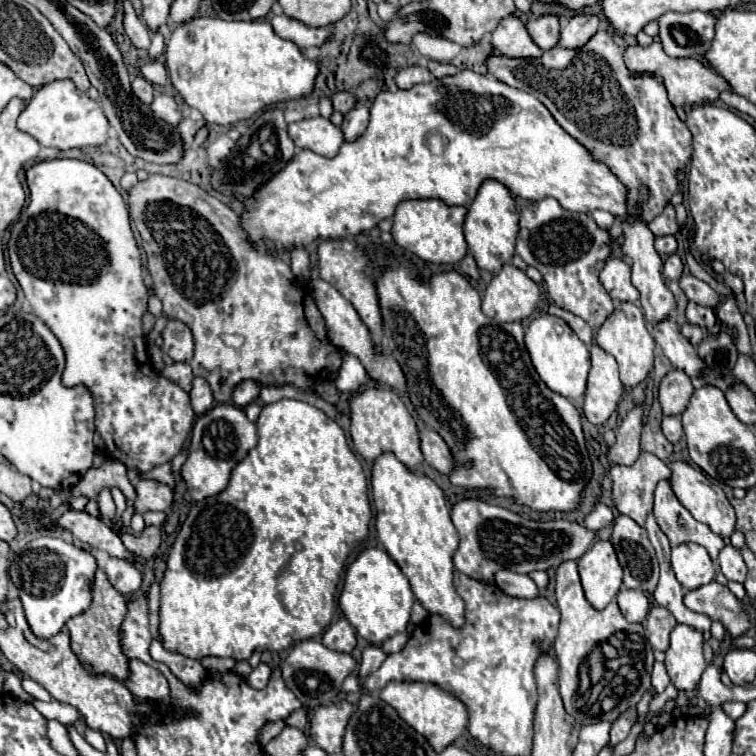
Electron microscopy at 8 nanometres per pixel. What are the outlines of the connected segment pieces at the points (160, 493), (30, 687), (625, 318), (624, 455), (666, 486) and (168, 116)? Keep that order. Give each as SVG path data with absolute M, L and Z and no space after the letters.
M134 470L128 472L128 478L134 484L136 494L138 494L138 498L134 500L134 510L138 514L144 514L150 510L166 512L172 506L174 494L168 486L164 486L160 482L152 482L152 480L142 480L140 474Z
M22 678L22 688L32 696L32 698L38 698L42 702L50 702L50 694L44 686L40 686L38 682L34 682L32 678Z
M620 302L606 322L598 328L594 342L612 354L620 366L620 380L624 386L636 386L642 382L654 366L654 340L646 328L642 310L632 302Z
M636 404L616 430L616 444L608 450L608 460L612 464L634 464L640 456L640 432L642 432L642 412L644 406Z
M660 480L656 486L654 516L662 532L668 536L670 546L696 542L708 550L710 558L718 558L718 552L724 548L724 540L716 536L706 524L694 520L694 516L678 502L670 480Z
M164 94L156 96L150 108L152 108L152 112L154 112L158 118L162 118L164 122L168 122L168 124L172 124L172 126L178 126L180 120L182 120L182 114L180 114L180 110L178 110L178 104L174 102L172 96L164 96Z

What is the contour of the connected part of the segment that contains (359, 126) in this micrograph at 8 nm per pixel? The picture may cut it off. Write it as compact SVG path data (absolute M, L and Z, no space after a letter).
M358 102L354 110L350 110L346 116L344 116L344 122L340 126L340 130L344 132L344 140L346 142L354 142L362 136L364 128L368 126L368 108L364 102Z

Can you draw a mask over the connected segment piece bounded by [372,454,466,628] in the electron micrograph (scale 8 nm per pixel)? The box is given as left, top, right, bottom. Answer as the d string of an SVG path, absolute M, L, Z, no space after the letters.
M382 454L372 466L372 498L376 506L376 532L378 540L390 558L398 564L404 576L410 580L416 600L428 610L428 614L440 614L454 628L464 626L464 600L454 588L454 562L452 556L458 548L458 532L450 520L450 512L444 500L442 490L422 474L410 472L394 454Z

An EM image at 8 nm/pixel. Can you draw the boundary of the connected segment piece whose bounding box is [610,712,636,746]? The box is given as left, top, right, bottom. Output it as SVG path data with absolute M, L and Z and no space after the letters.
M632 712L620 714L620 718L614 722L614 726L610 730L610 744L612 746L616 746L618 742L622 742L628 736L628 732L630 732L630 728L634 724L634 718L636 718L636 714L632 714Z

